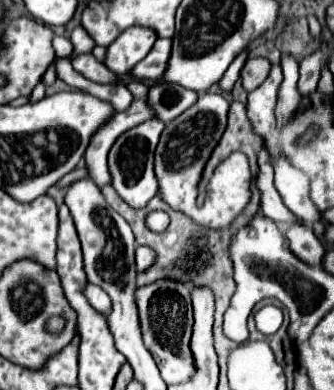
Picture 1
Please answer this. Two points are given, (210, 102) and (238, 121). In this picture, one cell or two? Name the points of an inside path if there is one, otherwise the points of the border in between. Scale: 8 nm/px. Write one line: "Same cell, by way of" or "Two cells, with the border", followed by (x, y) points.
Two cells, with the border (205, 168), (205, 163), (209, 160), (210, 154), (213, 152), (213, 149), (216, 149), (217, 143), (219, 143), (225, 132), (230, 104)

